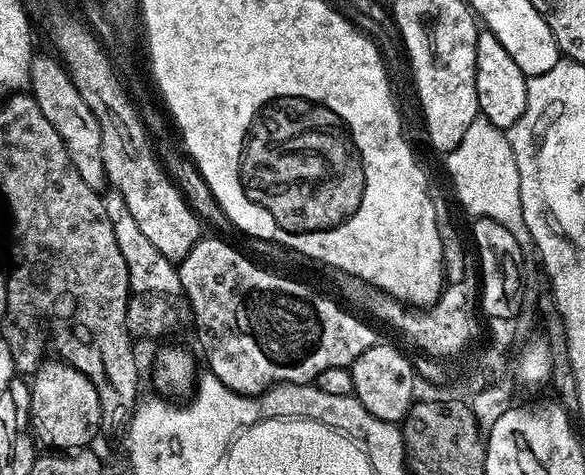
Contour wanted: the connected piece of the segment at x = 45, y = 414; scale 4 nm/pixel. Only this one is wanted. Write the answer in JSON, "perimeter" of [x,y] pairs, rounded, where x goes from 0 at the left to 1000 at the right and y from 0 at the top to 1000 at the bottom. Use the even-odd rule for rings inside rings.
{"perimeter":[[[84,754],[55,785],[50,808],[53,909],[84,947],[145,947],[174,907],[173,848],[162,813],[128,771],[103,754]]]}

